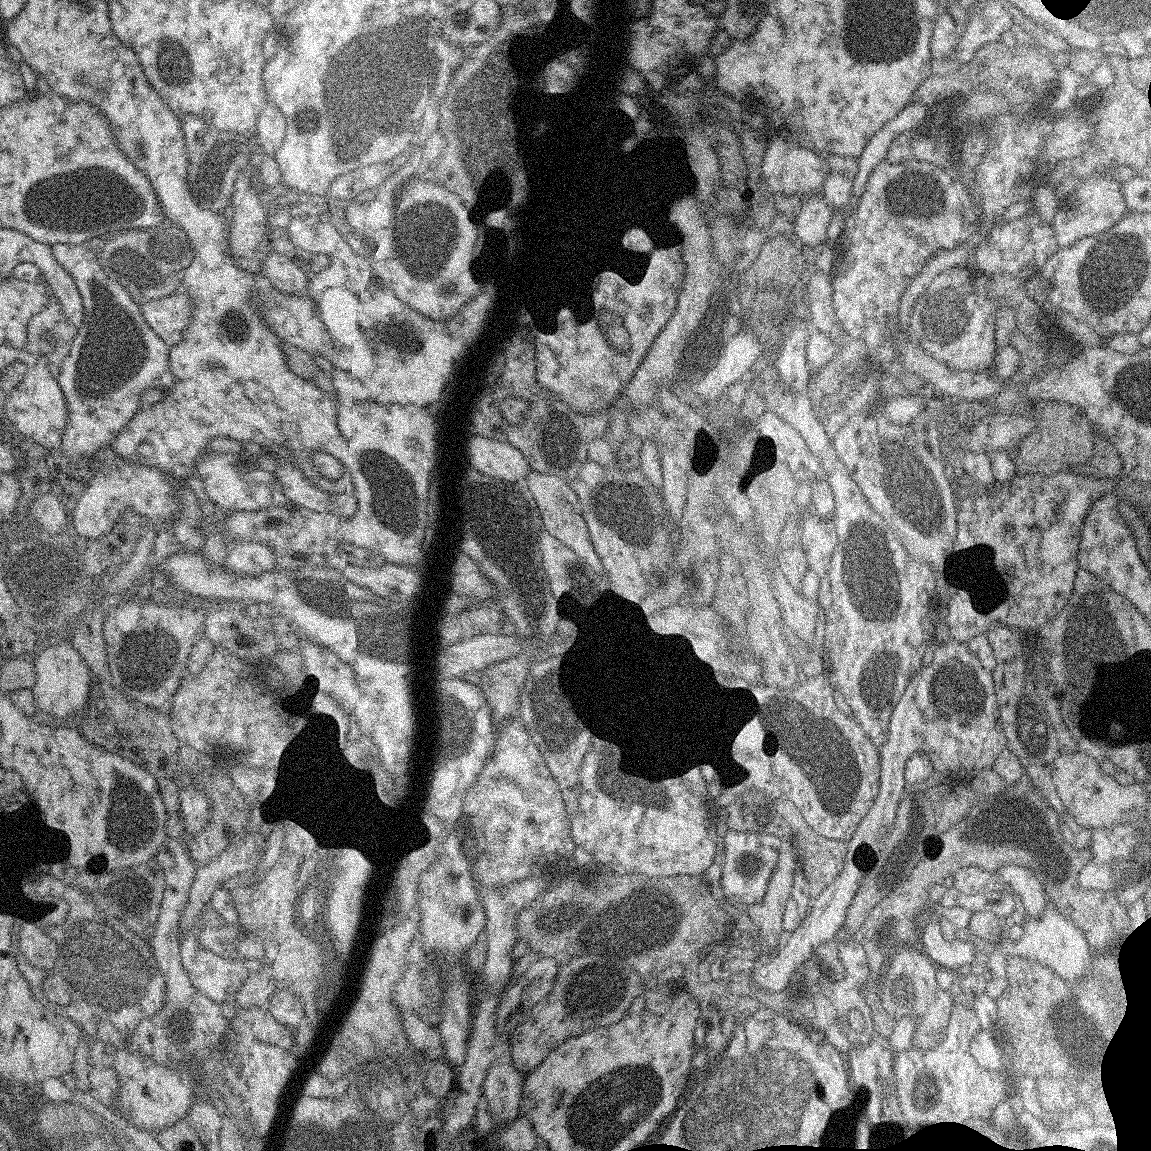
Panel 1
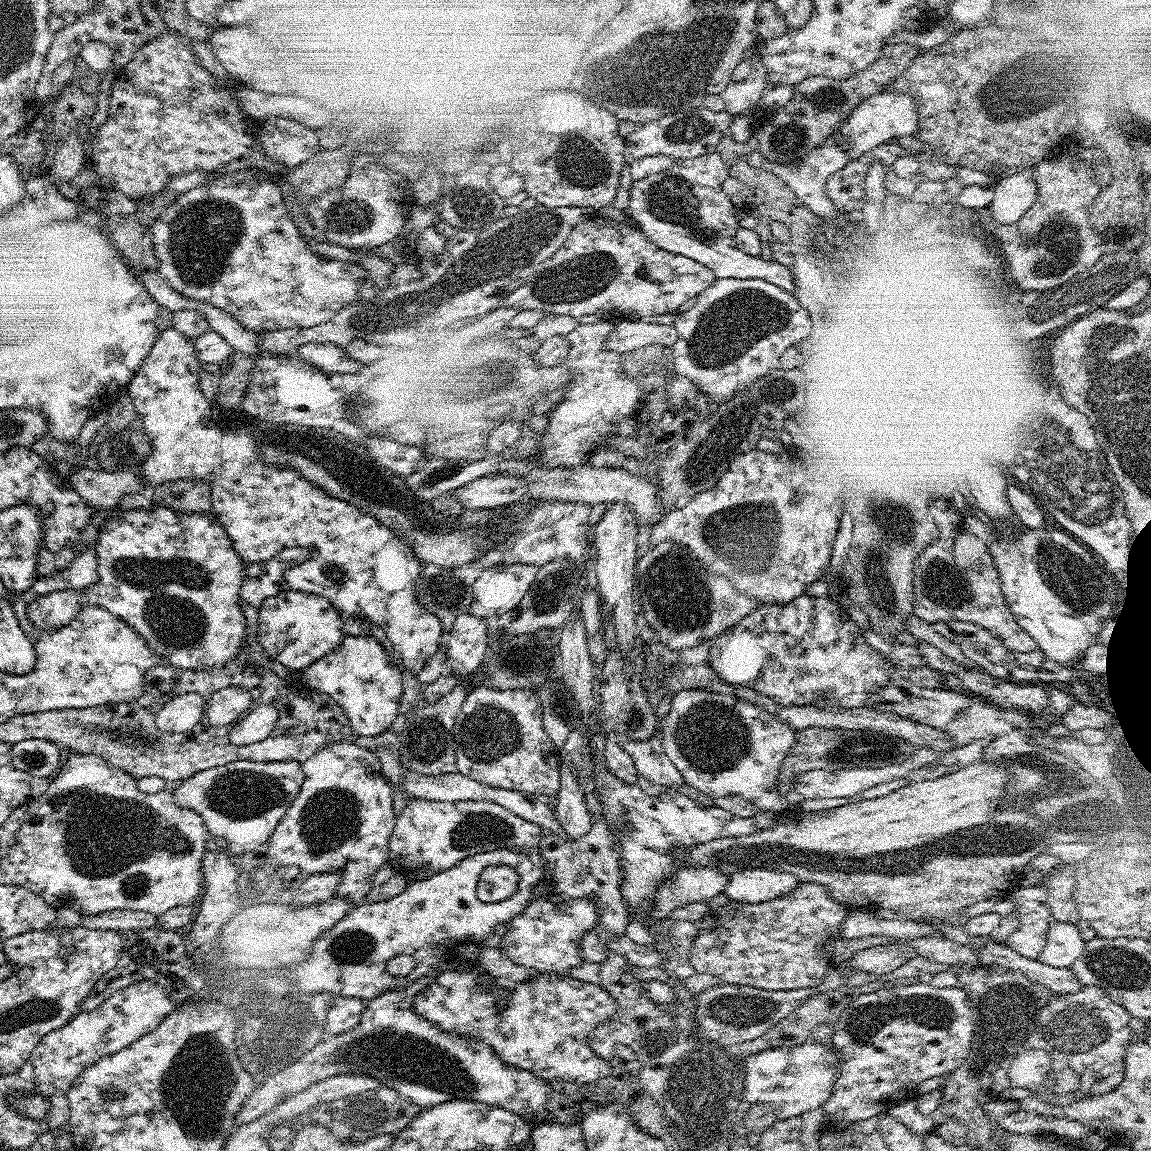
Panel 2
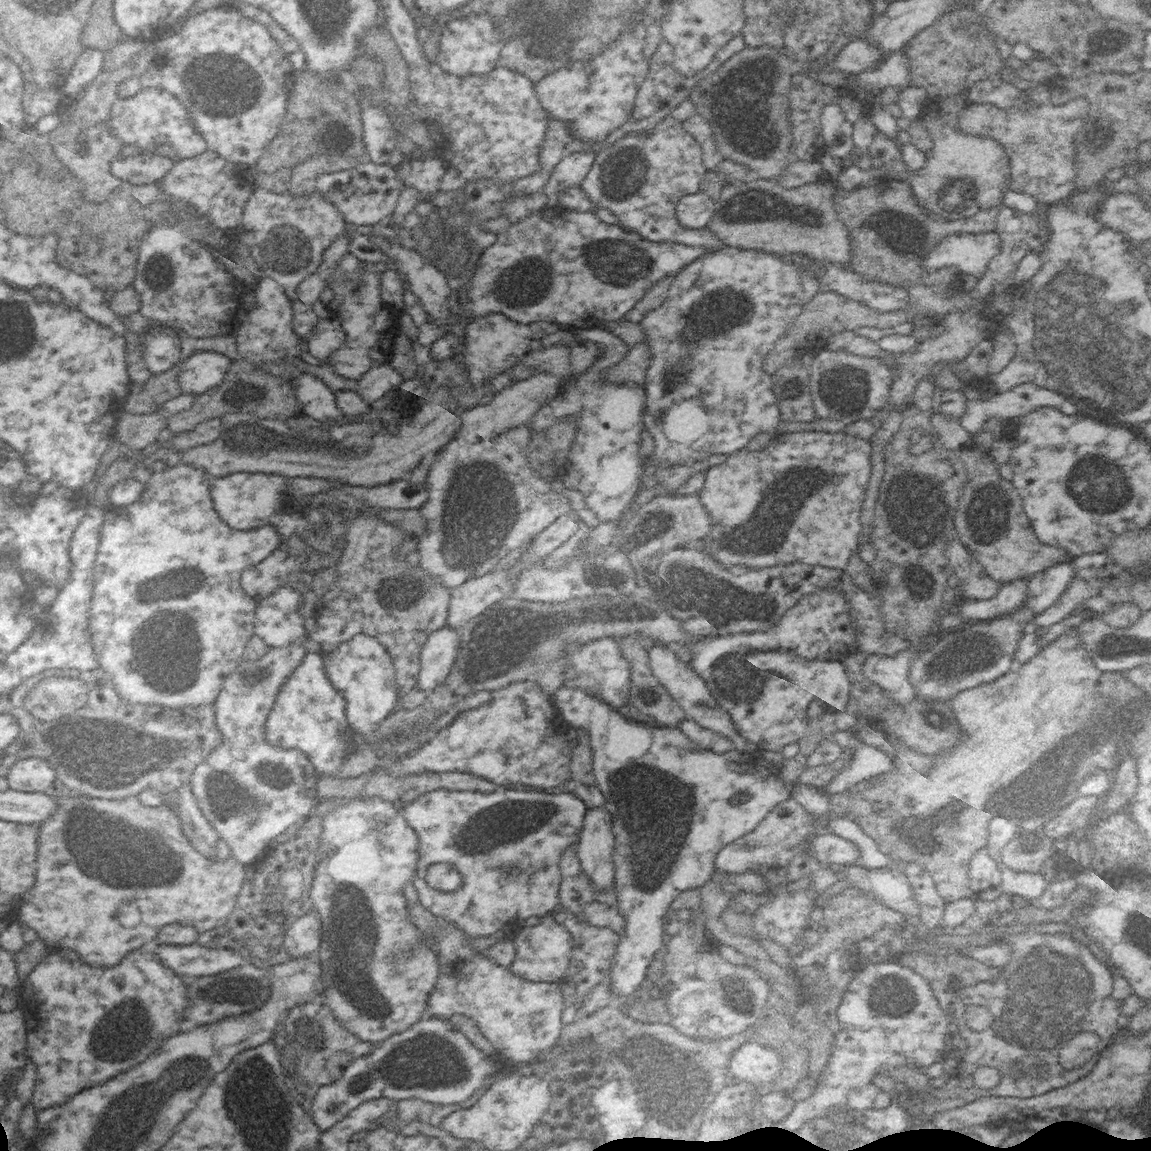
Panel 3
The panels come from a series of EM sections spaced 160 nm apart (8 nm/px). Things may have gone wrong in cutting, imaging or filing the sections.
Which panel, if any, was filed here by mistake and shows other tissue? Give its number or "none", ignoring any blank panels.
none

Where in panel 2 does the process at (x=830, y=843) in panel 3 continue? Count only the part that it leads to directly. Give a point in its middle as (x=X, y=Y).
(x=756, y=885)

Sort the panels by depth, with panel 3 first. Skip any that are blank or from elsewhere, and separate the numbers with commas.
3, 1, 2

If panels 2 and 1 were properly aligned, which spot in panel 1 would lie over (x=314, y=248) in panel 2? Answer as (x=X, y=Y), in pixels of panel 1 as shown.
(x=914, y=293)

